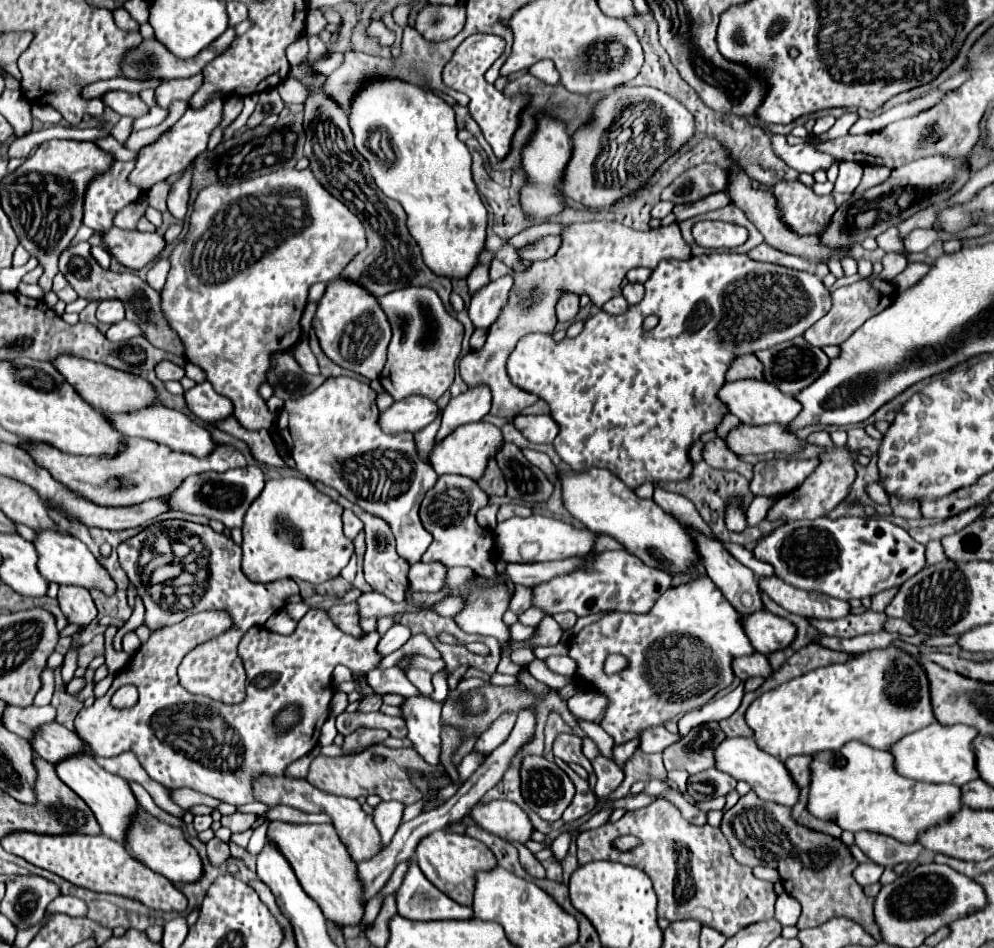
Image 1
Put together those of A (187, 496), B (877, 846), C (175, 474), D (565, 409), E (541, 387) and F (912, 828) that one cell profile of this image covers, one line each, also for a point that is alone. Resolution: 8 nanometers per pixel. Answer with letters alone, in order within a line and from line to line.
A
B
C
D E
F

